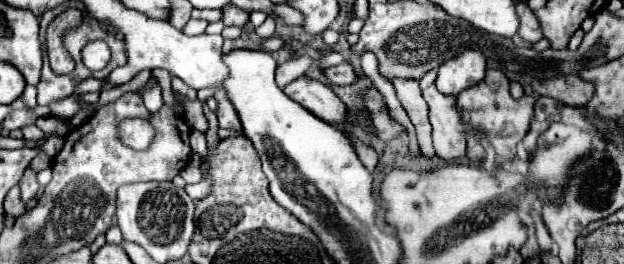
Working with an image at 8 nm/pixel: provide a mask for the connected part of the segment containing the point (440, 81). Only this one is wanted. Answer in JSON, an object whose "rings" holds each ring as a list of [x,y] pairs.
{"rings":[[[474,50],[462,52],[462,56],[456,56],[454,60],[442,64],[442,68],[438,70],[436,88],[442,94],[456,96],[462,90],[482,82],[484,72],[486,72],[486,60],[480,52]]]}

